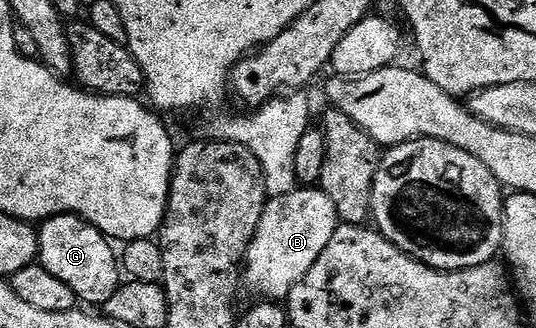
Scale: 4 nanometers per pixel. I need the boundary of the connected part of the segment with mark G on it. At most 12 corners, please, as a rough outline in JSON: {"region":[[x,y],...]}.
{"region":[[83,217],[41,222],[38,261],[79,302],[120,284],[115,246]]}

